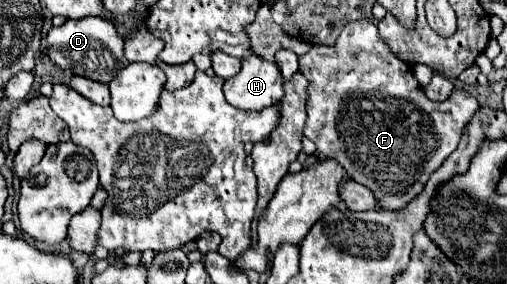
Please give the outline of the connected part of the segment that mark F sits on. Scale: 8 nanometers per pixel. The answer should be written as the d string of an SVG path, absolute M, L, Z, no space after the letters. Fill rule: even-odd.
M368 19L348 23L336 45L314 45L298 61L300 73L308 79L308 119L304 135L316 143L318 157L336 159L356 183L372 189L382 209L402 209L402 205L408 205L424 189L428 177L458 147L466 125L476 115L476 109L480 109L476 97L464 91L452 91L442 103L430 101L414 79L412 67L384 45L376 25Z

